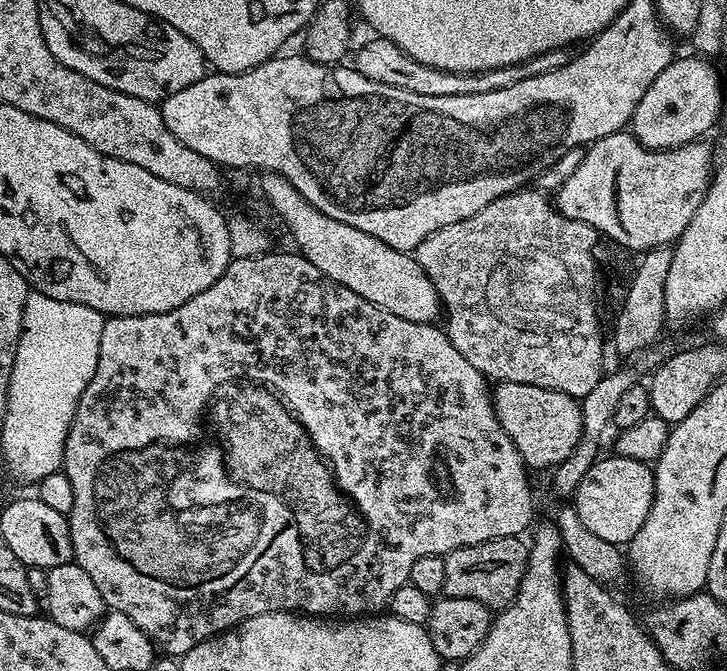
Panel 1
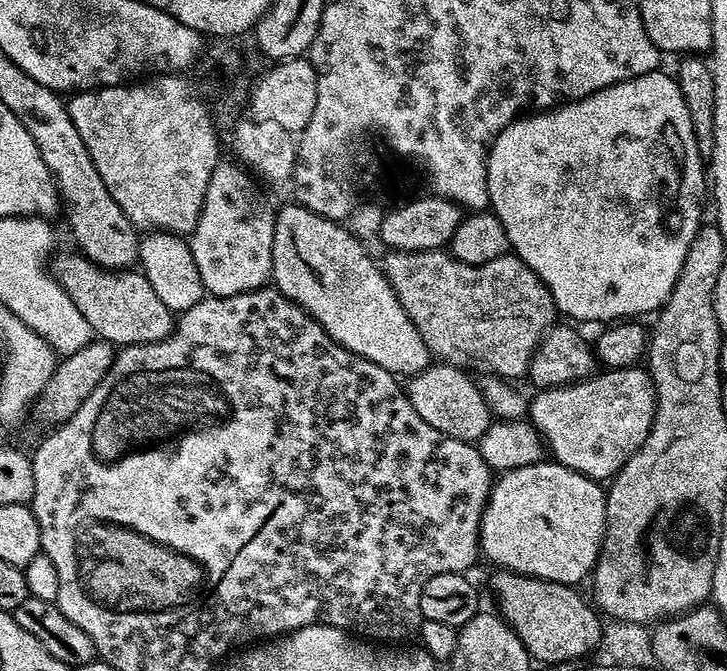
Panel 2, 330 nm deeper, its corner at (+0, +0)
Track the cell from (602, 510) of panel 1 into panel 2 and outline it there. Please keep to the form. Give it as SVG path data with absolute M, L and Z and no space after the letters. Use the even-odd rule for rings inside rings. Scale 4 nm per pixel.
M555 462L511 468L493 483L488 494L488 505L480 515L480 550L483 559L493 560L501 564L501 569L518 576L533 576L569 586L579 585L579 580L587 581L600 556L600 543L604 541L605 495L605 489L597 481Z

